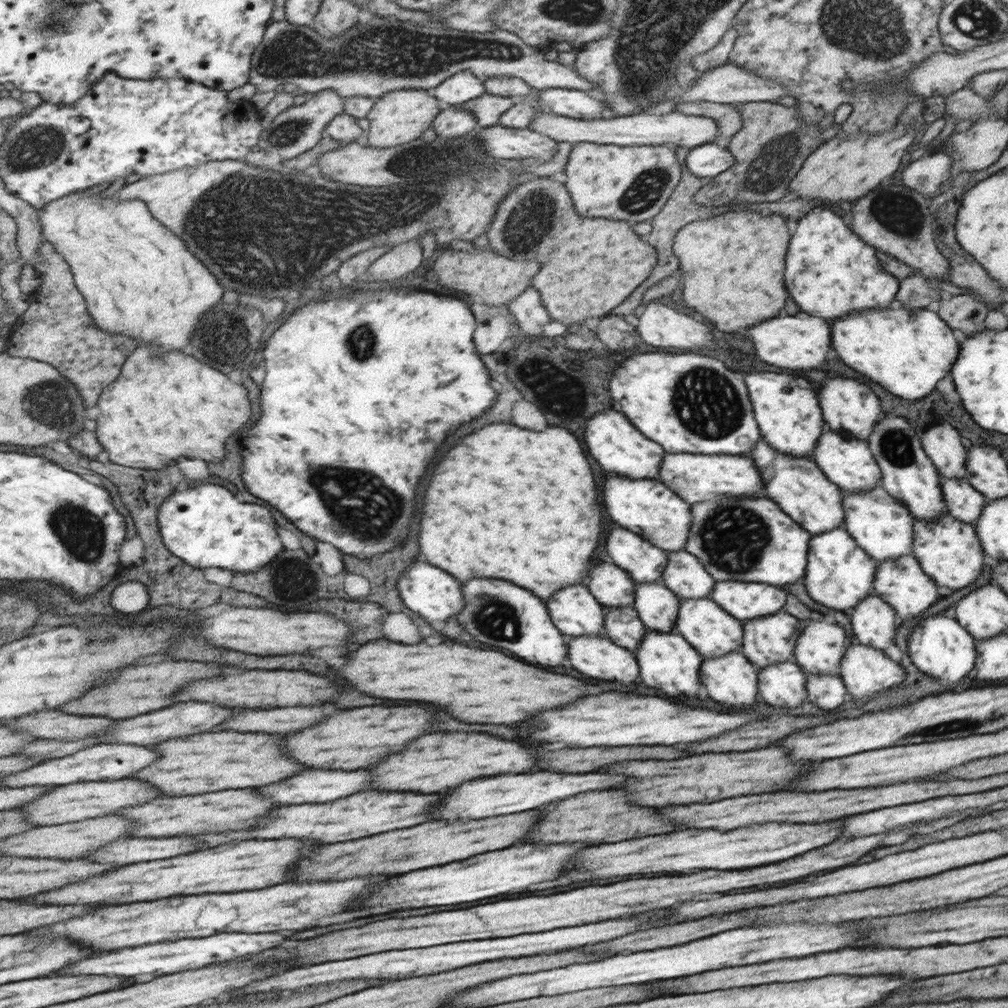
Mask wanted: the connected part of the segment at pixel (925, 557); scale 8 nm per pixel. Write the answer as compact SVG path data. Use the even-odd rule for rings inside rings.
M943 511L937 522L916 520L914 525L915 542L913 543L913 556L919 560L924 572L936 581L940 586L960 590L976 582L976 578L982 574L982 544L976 538L975 526L962 520L956 520L952 514Z

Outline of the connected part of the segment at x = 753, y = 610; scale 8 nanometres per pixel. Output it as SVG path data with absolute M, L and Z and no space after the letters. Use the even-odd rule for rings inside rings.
M715 581L711 599L742 622L776 614L786 604L786 590L760 582Z

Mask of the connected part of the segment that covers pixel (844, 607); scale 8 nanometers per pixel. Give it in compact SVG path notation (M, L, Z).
M844 527L822 535L811 535L807 559L802 582L812 600L840 612L849 612L856 609L861 600L874 594L878 562L859 547Z

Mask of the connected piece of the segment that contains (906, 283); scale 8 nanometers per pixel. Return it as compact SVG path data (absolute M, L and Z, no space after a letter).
M915 273L899 281L898 299L904 308L924 308L932 302L941 300L940 293L932 289L928 279L922 274Z

